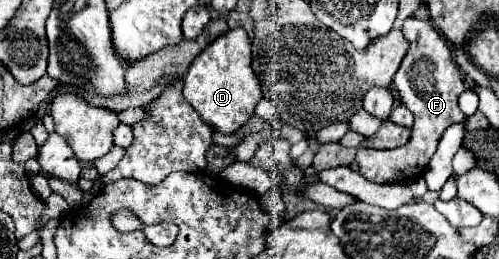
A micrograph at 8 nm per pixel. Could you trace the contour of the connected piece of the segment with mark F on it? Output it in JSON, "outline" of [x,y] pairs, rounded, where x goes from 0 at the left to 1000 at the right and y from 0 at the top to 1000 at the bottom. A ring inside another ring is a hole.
{"outline":[[[818,66],[810,89],[810,143],[818,151],[822,189],[790,290],[790,320],[806,405],[830,436],[826,529],[814,560],[786,583],[721,575],[713,591],[717,660],[745,707],[806,707],[810,691],[842,683],[870,606],[886,514],[906,475],[930,467],[930,436],[918,421],[918,375],[930,351],[930,320],[906,220],[906,174],[866,104],[862,81],[838,66]]]}

